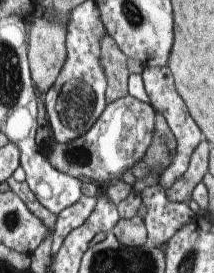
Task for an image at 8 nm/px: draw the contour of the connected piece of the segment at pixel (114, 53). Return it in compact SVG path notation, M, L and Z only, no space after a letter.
M108 34L104 36L101 46L100 59L108 82L106 104L109 104L125 95L125 83L127 83L127 77L130 76L127 68L128 58Z

